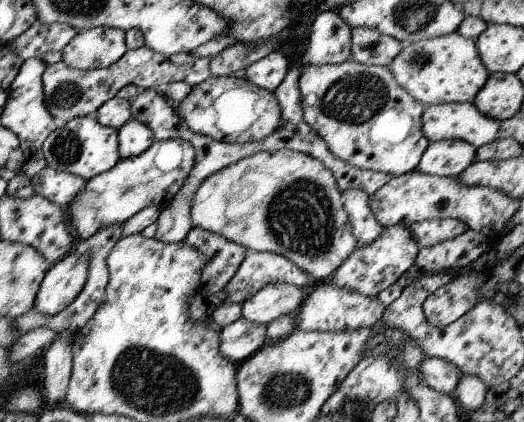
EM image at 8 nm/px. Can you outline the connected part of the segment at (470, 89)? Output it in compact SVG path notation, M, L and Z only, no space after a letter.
M459 32L421 42L404 43L388 68L399 86L424 106L471 103L490 76L479 56L476 40L465 38Z

